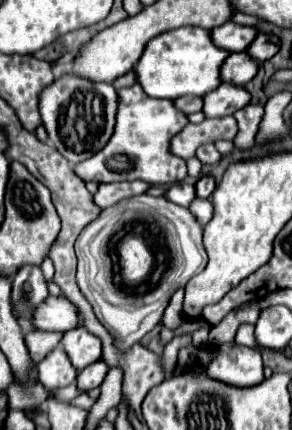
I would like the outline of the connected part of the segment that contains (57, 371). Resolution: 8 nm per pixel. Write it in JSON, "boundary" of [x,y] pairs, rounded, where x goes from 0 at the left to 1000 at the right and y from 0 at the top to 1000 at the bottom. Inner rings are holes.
{"boundary":[[[199,805],[185,809],[137,847],[130,847],[130,879],[144,893],[247,893],[260,879],[260,860],[226,828],[226,819]]]}

